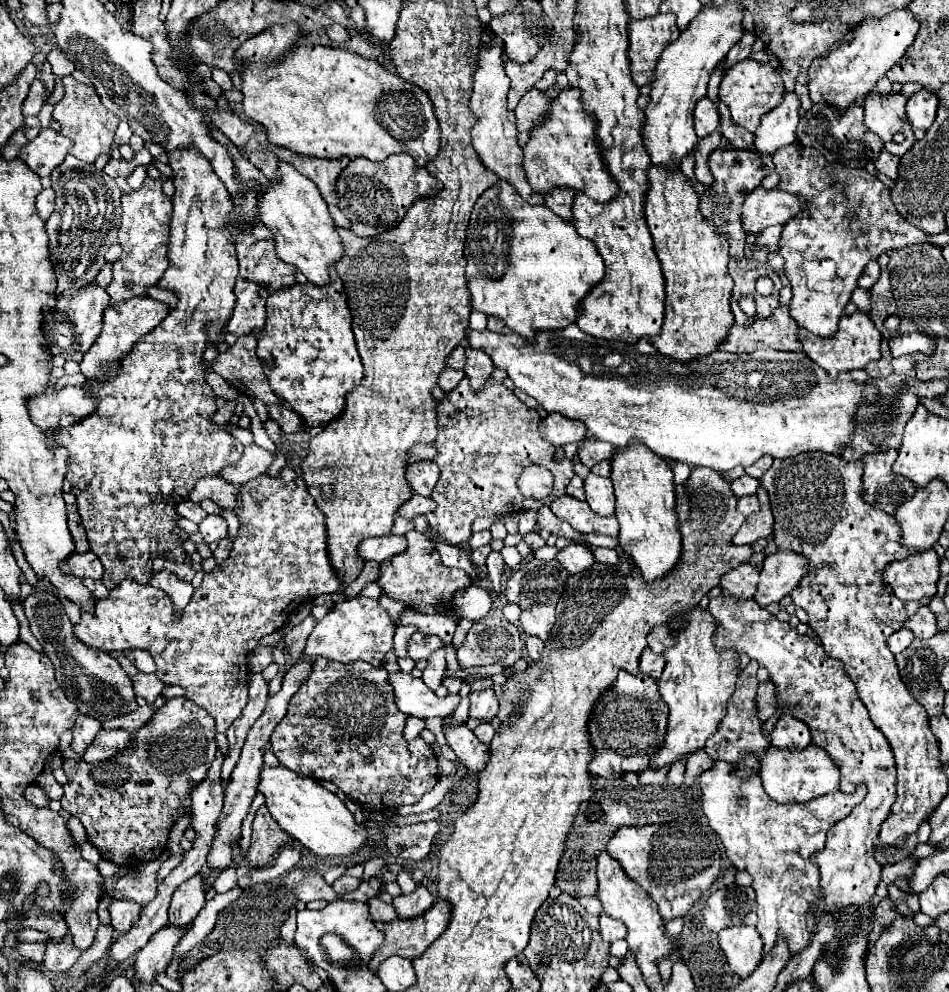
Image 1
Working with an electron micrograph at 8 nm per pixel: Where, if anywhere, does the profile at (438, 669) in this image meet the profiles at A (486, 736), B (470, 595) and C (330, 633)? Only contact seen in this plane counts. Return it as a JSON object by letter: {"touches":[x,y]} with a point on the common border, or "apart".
{"A":"apart","B":"apart","C":"apart"}

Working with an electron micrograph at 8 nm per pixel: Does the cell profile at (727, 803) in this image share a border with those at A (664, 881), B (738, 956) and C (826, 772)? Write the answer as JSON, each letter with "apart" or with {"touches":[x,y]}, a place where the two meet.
{"A":{"touches":[716,833]},"B":{"touches":[762,940]},"C":{"touches":[789,803]}}

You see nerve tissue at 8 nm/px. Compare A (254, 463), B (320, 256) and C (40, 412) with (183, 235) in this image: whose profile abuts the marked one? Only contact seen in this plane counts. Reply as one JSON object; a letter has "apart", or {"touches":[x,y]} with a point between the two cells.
{"A":{"touches":[231,463]},"B":{"touches":[258,205]},"C":{"touches":[84,418]}}

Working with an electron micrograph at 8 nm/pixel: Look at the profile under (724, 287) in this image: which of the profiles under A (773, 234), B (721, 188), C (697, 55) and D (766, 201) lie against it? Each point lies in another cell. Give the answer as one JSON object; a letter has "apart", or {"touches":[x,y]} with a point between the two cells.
{"A":"apart","B":{"touches":[728,256]},"C":{"touches":[664,169]},"D":"apart"}

